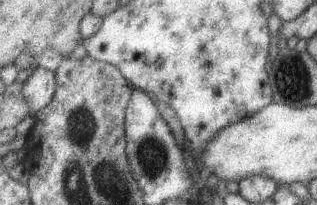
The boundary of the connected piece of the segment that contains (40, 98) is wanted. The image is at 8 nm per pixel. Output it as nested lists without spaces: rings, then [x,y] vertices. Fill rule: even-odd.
[[[37,68],[34,70],[29,78],[22,85],[19,93],[23,94],[31,117],[35,117],[36,113],[43,111],[55,97],[57,90],[57,76],[56,72]]]

